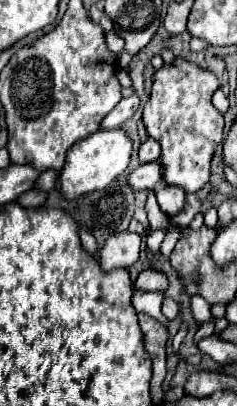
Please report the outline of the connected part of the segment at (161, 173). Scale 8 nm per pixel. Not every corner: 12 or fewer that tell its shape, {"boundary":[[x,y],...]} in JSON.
{"boundary":[[161,162],[141,164],[129,174],[137,190],[153,190],[165,180]]}

